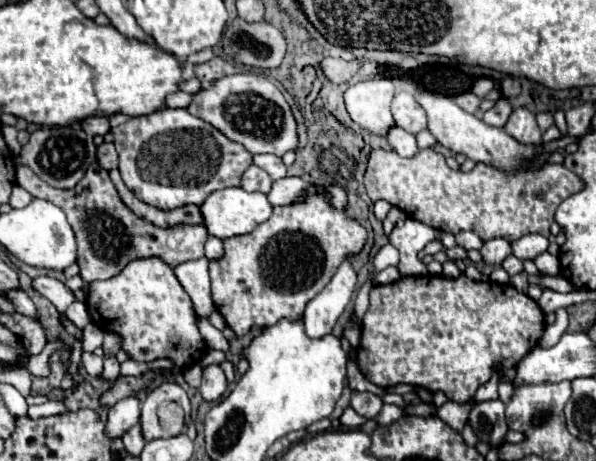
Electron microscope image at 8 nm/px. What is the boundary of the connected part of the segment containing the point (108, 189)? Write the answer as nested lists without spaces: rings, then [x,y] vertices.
[[[96,162],[86,170],[84,178],[70,190],[58,190],[40,180],[28,166],[16,166],[16,182],[28,190],[34,198],[48,200],[64,210],[68,222],[78,240],[78,266],[82,280],[108,280],[116,276],[128,262],[136,258],[162,258],[168,266],[178,266],[188,260],[198,260],[204,256],[204,242],[208,232],[204,226],[174,226],[174,228],[156,228],[136,214],[132,214],[126,204],[120,200],[110,176]]]

